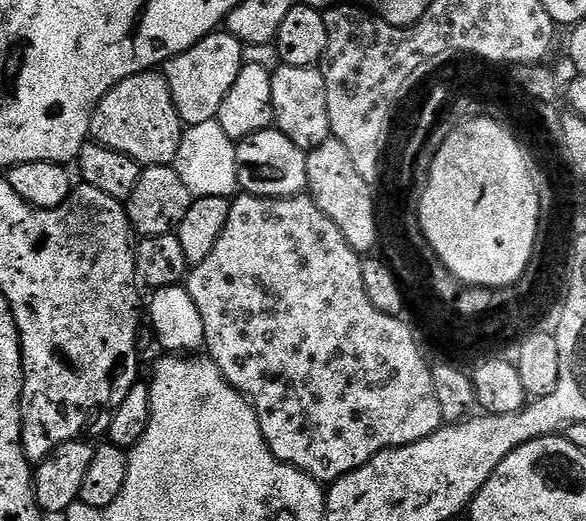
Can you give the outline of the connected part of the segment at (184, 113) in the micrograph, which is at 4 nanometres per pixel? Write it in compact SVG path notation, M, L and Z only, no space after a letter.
M219 30L209 32L203 40L196 42L196 46L166 61L164 75L168 90L172 90L172 102L183 125L218 119L220 102L224 102L228 90L232 90L232 82L236 82L236 74L240 74L242 69L243 47L231 32Z

